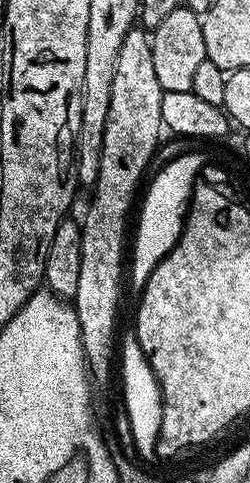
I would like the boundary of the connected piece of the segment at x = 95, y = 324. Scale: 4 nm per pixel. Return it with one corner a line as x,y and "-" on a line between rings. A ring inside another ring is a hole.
134,28
126,32
122,48
118,54
118,68
114,68
114,88
110,92
110,116
106,116
106,132
102,140
102,160
94,189
91,191
92,203
88,206
88,215
82,218
82,273
78,275
78,292
74,299
80,339
84,349
84,361
88,363
88,373
93,383
104,382
112,374
112,357
118,354
118,334
116,336
116,313
120,310
120,273
126,270
126,250
124,254
124,229
128,226
128,209
132,206
132,197
140,186
140,177
144,169
157,157
161,145
162,96
164,90
158,84
154,72
152,39
149,31

